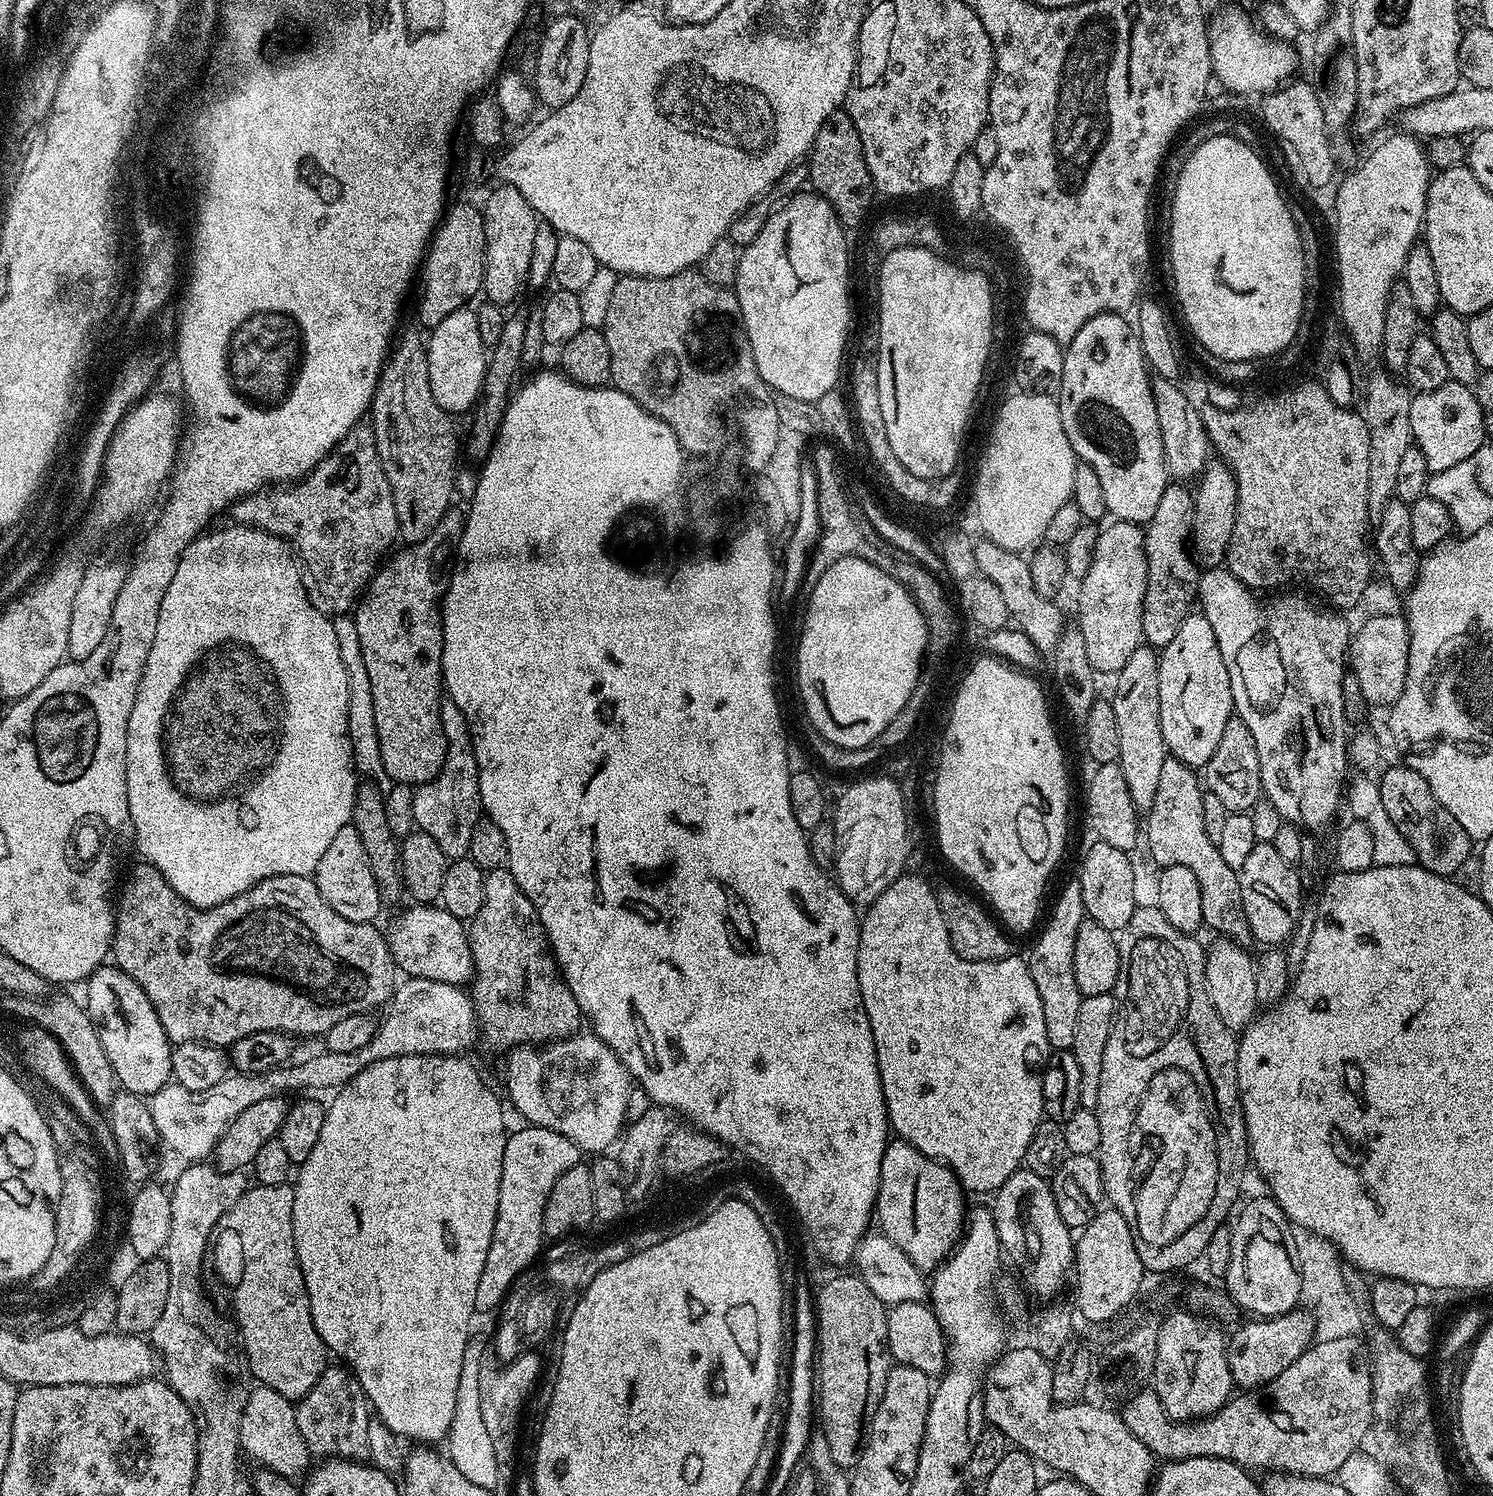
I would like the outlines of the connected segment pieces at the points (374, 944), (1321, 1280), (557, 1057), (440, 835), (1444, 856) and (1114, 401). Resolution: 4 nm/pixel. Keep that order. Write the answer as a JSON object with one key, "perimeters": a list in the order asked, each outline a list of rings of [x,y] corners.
{"perimeters":[[[[140,862],[140,865],[129,874],[124,889],[121,892],[119,889],[114,911],[116,928],[112,932],[111,959],[115,967],[130,974],[130,978],[134,978],[138,986],[142,986],[146,998],[150,998],[158,1014],[158,1022],[162,1022],[162,1030],[166,1030],[169,1041],[173,1045],[231,1046],[234,1042],[238,1042],[238,1038],[246,1038],[246,1034],[259,1032],[283,1032],[293,1038],[299,1038],[299,1036],[320,1038],[330,1030],[330,1026],[338,1026],[338,1022],[342,1022],[342,1018],[350,1018],[350,1014],[371,1013],[372,1008],[383,1009],[398,987],[398,979],[396,980],[398,969],[392,960],[392,952],[388,949],[385,933],[381,929],[379,932],[375,923],[350,922],[342,918],[342,914],[330,910],[330,906],[326,906],[326,898],[318,894],[318,886],[312,876],[271,876],[255,884],[249,892],[238,894],[218,906],[195,908],[174,891],[170,882],[166,882],[164,875],[154,865]]],[[[1295,1227],[1292,1231],[1295,1244],[1299,1278],[1302,1279],[1300,1301],[1315,1318],[1314,1342],[1334,1342],[1335,1339],[1357,1336],[1363,1331],[1356,1304],[1347,1292],[1342,1276],[1342,1258],[1327,1239],[1313,1234],[1305,1228]]],[[[577,1034],[569,1036],[567,1040],[554,1040],[540,1047],[513,1048],[507,1056],[504,1084],[508,1087],[513,1106],[528,1119],[525,1121],[529,1125],[554,1130],[570,1138],[586,1154],[603,1153],[612,1142],[614,1144],[619,1139],[626,1124],[626,1102],[632,1093],[634,1081],[618,1054],[614,1054],[606,1042],[591,1034]]],[[[444,698],[440,701],[440,717],[442,718],[442,730],[446,734],[446,758],[442,770],[430,782],[419,785],[413,794],[413,818],[415,827],[421,832],[430,834],[438,846],[442,846],[442,854],[448,856],[449,861],[462,860],[468,856],[470,846],[470,833],[474,826],[482,818],[480,807],[480,787],[478,786],[478,762],[474,758],[474,746],[472,745],[472,735],[468,729],[466,718],[454,702]]],[[[1399,763],[1386,769],[1384,777],[1378,780],[1382,803],[1390,814],[1390,820],[1410,842],[1416,863],[1421,868],[1439,876],[1455,877],[1455,872],[1467,862],[1472,848],[1474,852],[1474,841],[1468,837],[1466,830],[1462,830],[1462,826],[1458,826],[1458,818],[1454,818],[1454,814],[1450,814],[1450,810],[1446,810],[1438,798],[1434,798],[1426,778],[1408,767],[1407,763]]],[[[1103,312],[1090,318],[1090,322],[1086,322],[1078,334],[1074,334],[1072,341],[1064,348],[1058,403],[1062,430],[1066,430],[1066,438],[1070,438],[1070,446],[1076,452],[1077,461],[1094,466],[1094,474],[1098,474],[1108,516],[1113,521],[1144,526],[1150,518],[1154,518],[1154,509],[1167,490],[1170,477],[1162,454],[1162,430],[1158,430],[1158,410],[1154,408],[1148,362],[1144,359],[1135,327],[1124,320],[1127,319],[1123,315]]]]}

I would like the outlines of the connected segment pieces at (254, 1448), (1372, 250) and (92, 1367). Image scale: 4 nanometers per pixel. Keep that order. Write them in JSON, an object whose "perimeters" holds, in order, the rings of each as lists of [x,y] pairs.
{"perimeters":[[[[261,1384],[253,1387],[243,1412],[240,1444],[247,1457],[249,1455],[260,1463],[257,1465],[279,1476],[296,1478],[309,1467],[310,1453],[297,1428],[295,1405],[272,1387]]],[[[1399,134],[1400,136],[1392,136],[1389,140],[1384,140],[1344,181],[1339,181],[1340,189],[1336,192],[1336,236],[1334,243],[1340,247],[1340,262],[1342,262],[1342,284],[1344,284],[1344,314],[1346,314],[1346,322],[1350,326],[1350,332],[1347,339],[1356,351],[1356,356],[1362,362],[1368,362],[1381,355],[1383,348],[1382,331],[1385,326],[1385,312],[1388,305],[1389,294],[1392,292],[1392,287],[1401,277],[1404,271],[1406,254],[1418,242],[1418,237],[1421,235],[1424,227],[1424,207],[1426,206],[1426,198],[1428,197],[1428,182],[1430,179],[1430,165],[1428,163],[1428,154],[1425,145],[1421,143],[1417,137],[1407,134]]],[[[115,1330],[107,1332],[106,1334],[102,1334],[98,1338],[85,1339],[84,1336],[80,1336],[79,1332],[72,1332],[72,1331],[61,1331],[61,1332],[50,1332],[49,1334],[45,1336],[39,1336],[39,1339],[34,1342],[33,1340],[22,1340],[22,1356],[6,1356],[6,1374],[5,1378],[7,1380],[11,1380],[13,1384],[17,1386],[31,1386],[34,1384],[41,1384],[42,1386],[58,1386],[59,1384],[113,1384],[114,1386],[122,1386],[123,1384],[136,1384],[140,1380],[150,1380],[153,1379],[157,1375],[158,1372],[158,1357],[149,1341],[145,1339],[144,1336],[125,1336]]]]}

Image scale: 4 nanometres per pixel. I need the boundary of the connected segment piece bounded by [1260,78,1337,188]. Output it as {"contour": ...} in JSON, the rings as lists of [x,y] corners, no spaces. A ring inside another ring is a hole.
{"contour":[[[1301,78],[1279,87],[1263,97],[1264,105],[1260,112],[1264,115],[1264,124],[1281,140],[1288,144],[1290,151],[1296,155],[1304,176],[1316,188],[1324,188],[1336,176],[1336,156],[1332,153],[1333,141],[1326,130],[1326,118],[1322,118],[1322,102],[1318,102],[1318,94],[1311,83]]]}

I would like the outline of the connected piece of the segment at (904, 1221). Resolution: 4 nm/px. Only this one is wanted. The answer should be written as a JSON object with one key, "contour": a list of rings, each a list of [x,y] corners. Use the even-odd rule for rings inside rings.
{"contour":[[[899,1138],[889,1139],[880,1171],[880,1189],[876,1195],[875,1219],[880,1219],[879,1231],[902,1250],[910,1262],[923,1274],[931,1274],[944,1263],[949,1252],[956,1247],[966,1227],[966,1193],[963,1185],[950,1169],[939,1160],[932,1160],[912,1144]]]}

